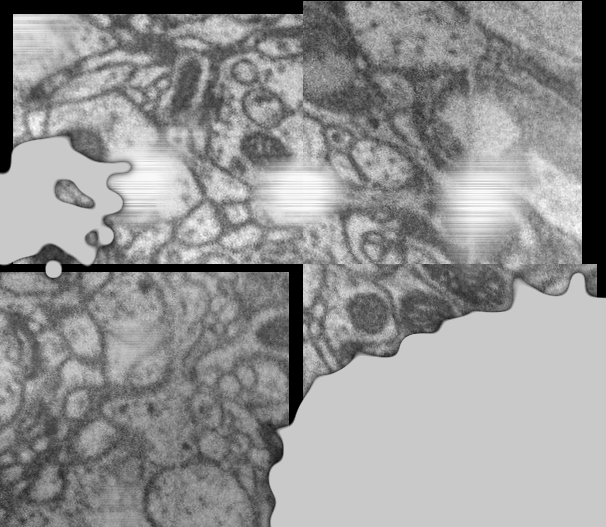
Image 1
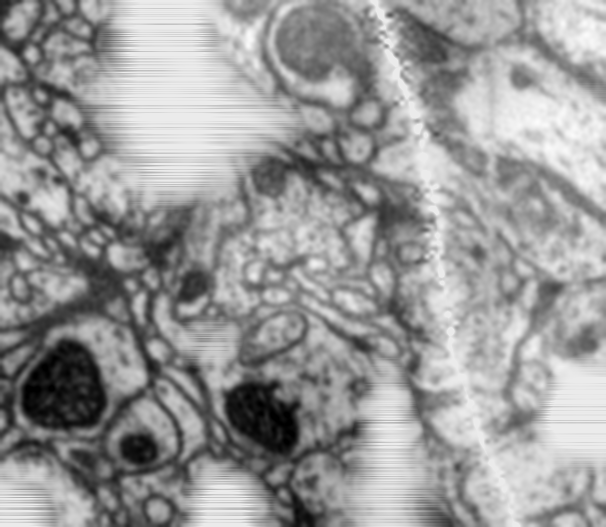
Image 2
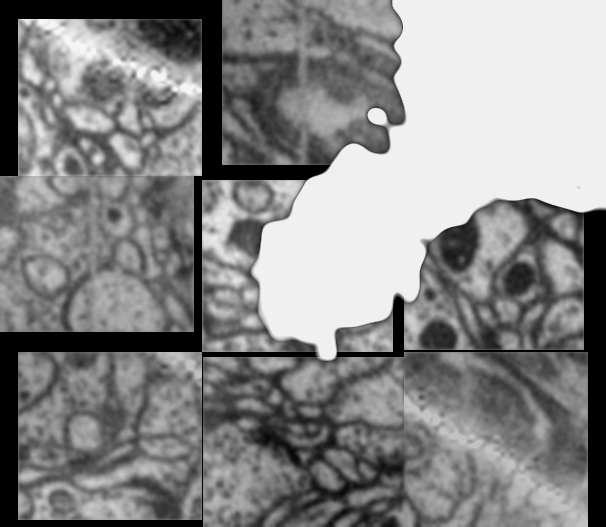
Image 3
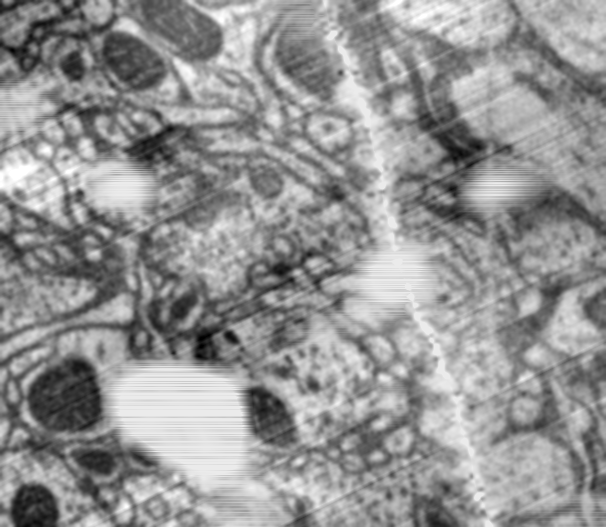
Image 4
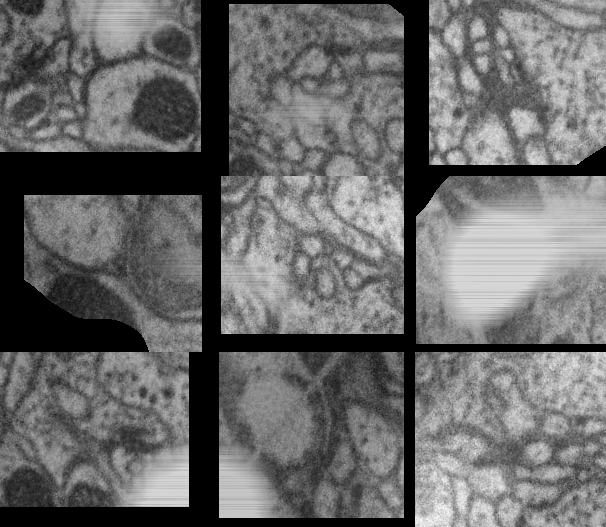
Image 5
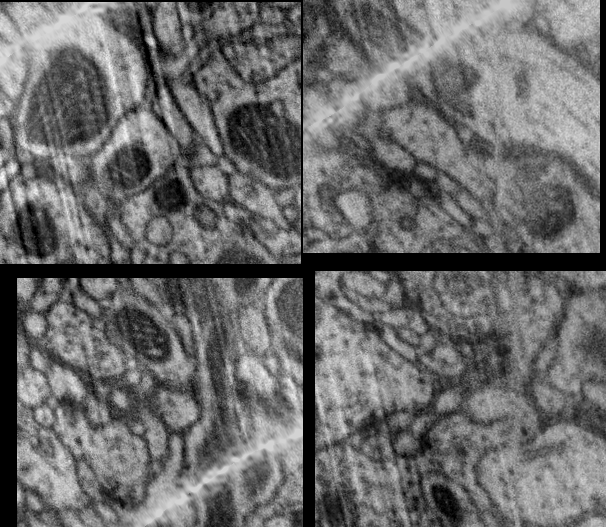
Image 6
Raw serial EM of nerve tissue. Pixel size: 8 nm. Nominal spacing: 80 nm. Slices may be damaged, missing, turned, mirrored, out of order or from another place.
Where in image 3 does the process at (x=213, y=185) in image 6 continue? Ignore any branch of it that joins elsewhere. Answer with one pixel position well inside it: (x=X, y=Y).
(x=567, y=316)

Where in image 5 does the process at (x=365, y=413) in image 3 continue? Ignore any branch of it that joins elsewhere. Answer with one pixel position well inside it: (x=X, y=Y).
(x=131, y=372)

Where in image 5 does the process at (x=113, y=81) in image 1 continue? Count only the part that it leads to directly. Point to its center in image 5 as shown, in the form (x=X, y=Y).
(x=585, y=0)

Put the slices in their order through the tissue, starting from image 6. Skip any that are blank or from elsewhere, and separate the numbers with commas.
6, 2, 4, 5, 1, 3

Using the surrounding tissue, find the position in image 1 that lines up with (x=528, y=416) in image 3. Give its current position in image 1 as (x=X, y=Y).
(x=533, y=246)

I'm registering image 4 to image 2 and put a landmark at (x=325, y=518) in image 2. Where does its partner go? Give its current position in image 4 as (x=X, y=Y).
(x=326, y=518)

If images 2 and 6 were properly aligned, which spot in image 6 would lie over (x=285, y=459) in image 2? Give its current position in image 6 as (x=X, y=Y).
(x=290, y=179)

